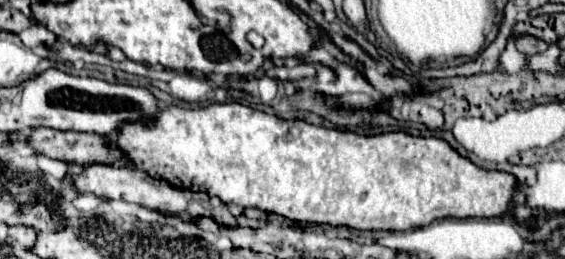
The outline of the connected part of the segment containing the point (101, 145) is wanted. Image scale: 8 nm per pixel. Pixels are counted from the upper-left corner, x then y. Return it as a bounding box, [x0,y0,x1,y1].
[26,127,122,163]

